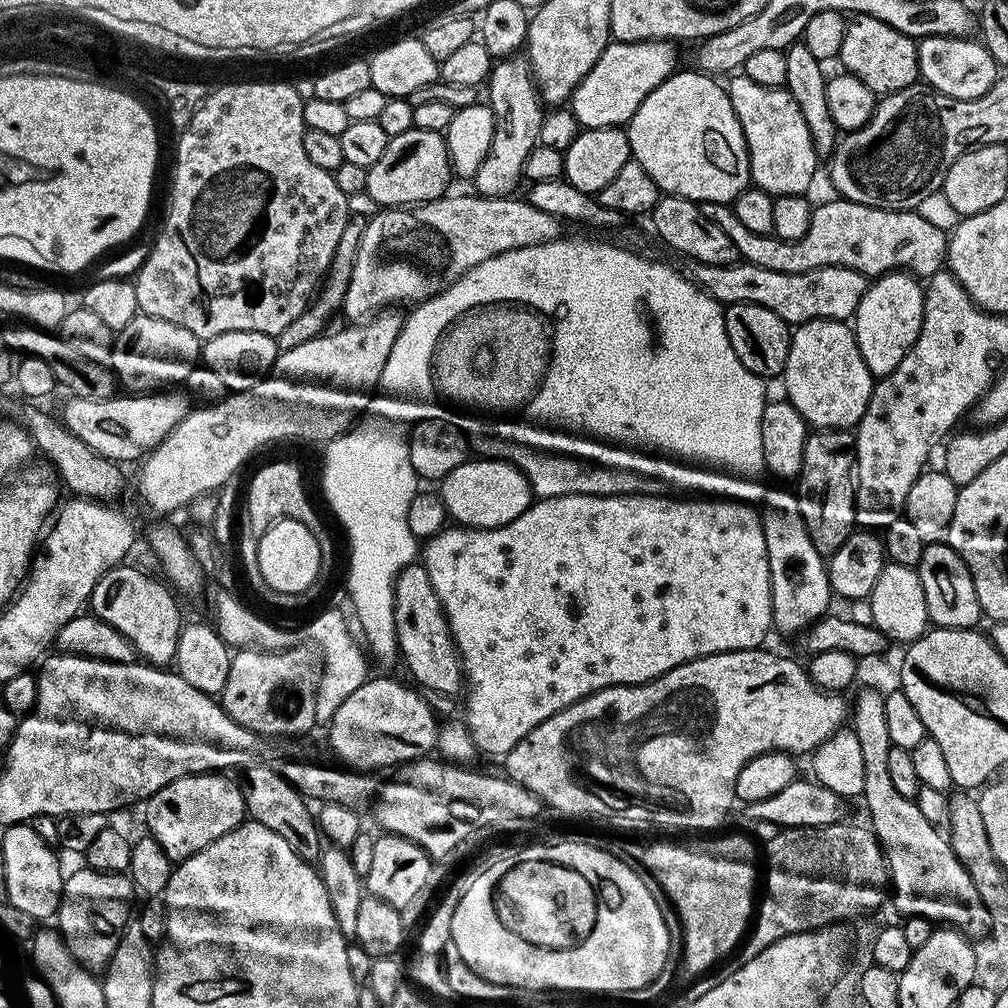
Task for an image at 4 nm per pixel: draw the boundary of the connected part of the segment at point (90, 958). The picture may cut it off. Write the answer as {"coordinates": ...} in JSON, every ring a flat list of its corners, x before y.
{"coordinates":[[81,866,77,872,67,873,60,899,58,931,79,964,89,970,107,969,114,958,114,950,118,950,125,928,129,927,128,911,132,908,132,894,133,882,122,872,99,872]]}

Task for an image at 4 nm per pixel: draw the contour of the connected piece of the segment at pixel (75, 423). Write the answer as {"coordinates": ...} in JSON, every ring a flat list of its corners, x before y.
{"coordinates":[[153,390,147,394,117,394,108,400,87,400,81,396,69,399,64,408,62,423,77,438,108,460,139,461,149,450,159,446,186,418,190,411,189,397,180,390]]}

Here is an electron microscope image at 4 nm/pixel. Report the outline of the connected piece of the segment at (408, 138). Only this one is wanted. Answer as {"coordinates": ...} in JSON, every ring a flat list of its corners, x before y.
{"coordinates":[[413,127,406,134,389,139,382,158,368,169,366,191,377,206,415,206,440,199,449,191,448,179,453,176,447,139,441,133]]}

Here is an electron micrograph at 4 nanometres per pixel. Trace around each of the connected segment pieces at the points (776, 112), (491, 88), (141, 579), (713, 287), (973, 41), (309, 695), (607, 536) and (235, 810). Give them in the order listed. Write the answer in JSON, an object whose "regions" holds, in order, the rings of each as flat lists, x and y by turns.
{"regions":[[[736,74,727,81,726,91,746,138,751,183,773,198,786,194,805,195,816,176,818,157,816,147,812,145,810,130,806,126,806,118,802,118,802,110,798,110,798,102,794,102,787,87,762,86,746,75]],[[513,54,501,59,486,81,487,88,486,100,494,114,496,125,490,150,486,158,482,158,482,166,478,166,474,177,475,191,482,196,512,196,515,188,524,180,524,167,526,158,530,158,530,150,534,150,540,143,546,108,536,87,532,66,523,55]],[[116,565,95,584,89,600,91,613,102,618,108,625,114,626,128,641,132,642,135,653,149,665,167,667,175,661,177,640,184,625,184,618,174,598,175,593,161,579,158,581,140,569,126,565]],[[737,262,727,266,691,265,690,276,708,295,721,305,757,304,774,310,789,326,799,326,807,320,842,320,855,317,858,302,868,289,869,281,860,272,849,268,815,268,809,272,775,272,757,264]],[[925,36,918,44,918,66,920,67,919,79,933,92,941,92,943,96,969,100,982,98,990,86,994,86,998,75,998,65,993,56,985,50,983,43,976,38,962,36]],[[248,646,237,651,232,658,230,678,226,678,224,691,218,697,230,719,261,738,304,738,318,724,316,699,326,665,315,647,287,648,261,650]],[[631,492,625,496,591,496,590,494,566,494,565,496,545,496,537,499,522,514,518,514,518,518,514,518,514,522,506,522,497,528,469,528,467,526,448,526,436,533,435,536,427,537,425,546,422,548,422,563,428,572,430,582,434,586,434,590,440,599,440,605,444,607,444,616,448,619,448,627,451,628,453,636,456,638,456,649,460,652,462,667,464,670,464,678,466,681,466,696,468,692,468,714,466,721,469,733,476,744,477,749,481,753,489,752,492,756,503,758,507,756,516,743,522,738,526,738,526,734,530,734,530,730,534,730,534,726,538,726,542,722,546,722,546,718,550,718,554,714,558,714,562,710,566,710,566,706,570,706,574,702,578,702,582,698,586,698,590,694,594,694,603,688,613,688,619,684,645,684,648,680,658,678,662,674,666,674,671,668,676,668,680,664,684,664,687,660,694,660,698,656,709,656,710,654,718,654,719,652,737,652,738,650,746,650,747,648,761,647,768,636,768,631,773,631,772,623,772,583,770,582,770,562,768,561,768,551,766,550,766,538,762,530,762,522,760,514,751,503,741,502,739,500,729,500,727,498,680,498,684,500,675,500,672,494,641,494,639,492]],[[193,774,171,780,143,805,147,835,157,840,171,861,179,862,198,854,198,850,244,823,246,813,241,785,224,776,227,775]]]}

